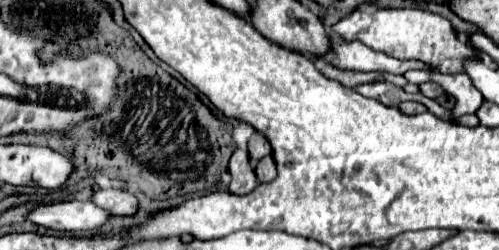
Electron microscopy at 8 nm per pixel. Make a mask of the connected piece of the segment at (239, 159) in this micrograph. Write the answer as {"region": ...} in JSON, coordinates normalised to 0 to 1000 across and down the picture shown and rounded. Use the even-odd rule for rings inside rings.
{"region":[[[473,596],[465,636],[461,636],[461,748],[457,764],[469,780],[497,780],[505,772],[505,756],[513,756],[517,724],[513,724],[513,692],[509,692],[509,660],[497,628],[493,596]]]}

